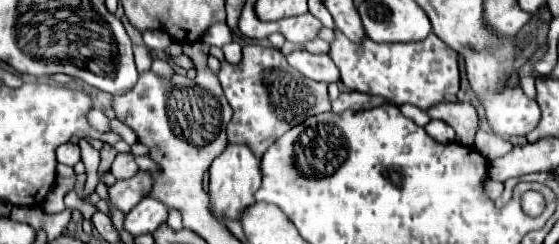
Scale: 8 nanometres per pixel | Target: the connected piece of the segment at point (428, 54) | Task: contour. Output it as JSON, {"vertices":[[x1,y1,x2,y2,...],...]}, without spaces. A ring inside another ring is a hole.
{"vertices":[[335,28,329,56,341,72,341,82,349,90,381,96,387,104,403,106,409,102,421,110,429,110,443,102,447,94,456,95,460,89,458,54,433,32,429,38,409,44,377,44,369,38,363,38,363,42,357,44]]}

